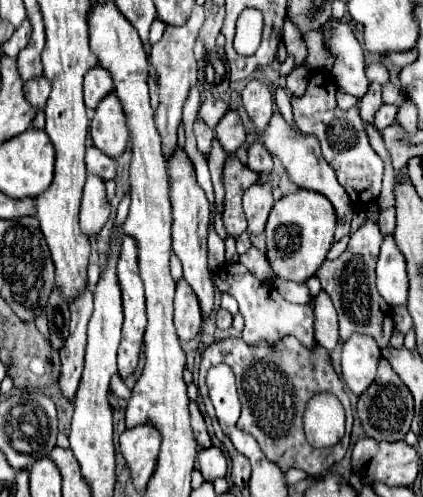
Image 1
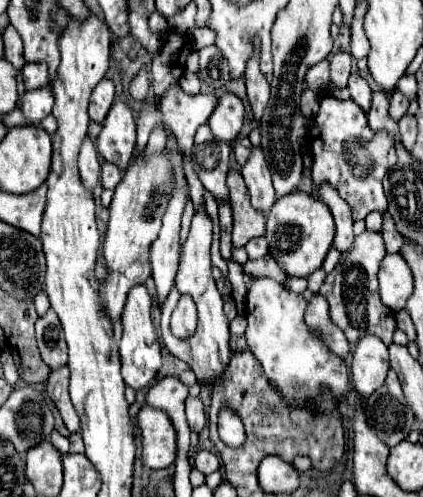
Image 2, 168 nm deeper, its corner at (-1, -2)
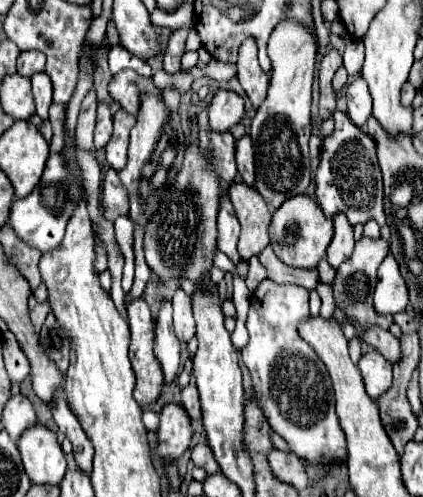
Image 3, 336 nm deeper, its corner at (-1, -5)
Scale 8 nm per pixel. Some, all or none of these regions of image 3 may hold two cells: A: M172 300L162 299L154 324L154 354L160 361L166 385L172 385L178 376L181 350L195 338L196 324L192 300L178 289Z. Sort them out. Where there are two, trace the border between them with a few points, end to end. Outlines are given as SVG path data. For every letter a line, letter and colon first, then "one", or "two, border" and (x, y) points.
A: two, border (171, 301), (172, 328), (182, 346)

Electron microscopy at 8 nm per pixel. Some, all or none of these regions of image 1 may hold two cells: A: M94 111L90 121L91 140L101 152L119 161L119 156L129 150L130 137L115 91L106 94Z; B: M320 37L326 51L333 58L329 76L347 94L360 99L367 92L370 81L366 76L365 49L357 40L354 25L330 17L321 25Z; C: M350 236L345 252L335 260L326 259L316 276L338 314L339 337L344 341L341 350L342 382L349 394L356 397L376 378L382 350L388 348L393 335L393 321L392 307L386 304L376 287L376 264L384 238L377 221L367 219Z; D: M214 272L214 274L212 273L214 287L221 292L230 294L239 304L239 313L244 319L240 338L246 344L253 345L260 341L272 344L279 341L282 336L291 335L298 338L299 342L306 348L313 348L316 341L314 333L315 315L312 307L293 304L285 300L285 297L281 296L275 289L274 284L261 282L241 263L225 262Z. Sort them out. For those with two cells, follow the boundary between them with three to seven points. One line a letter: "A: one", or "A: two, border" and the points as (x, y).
A: one
B: one
C: two, border (344, 341), (353, 333), (360, 332), (368, 334), (381, 350)
D: one

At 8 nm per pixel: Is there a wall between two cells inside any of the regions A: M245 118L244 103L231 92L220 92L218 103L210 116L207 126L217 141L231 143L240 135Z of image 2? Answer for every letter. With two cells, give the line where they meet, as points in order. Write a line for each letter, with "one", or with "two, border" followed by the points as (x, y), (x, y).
A: one

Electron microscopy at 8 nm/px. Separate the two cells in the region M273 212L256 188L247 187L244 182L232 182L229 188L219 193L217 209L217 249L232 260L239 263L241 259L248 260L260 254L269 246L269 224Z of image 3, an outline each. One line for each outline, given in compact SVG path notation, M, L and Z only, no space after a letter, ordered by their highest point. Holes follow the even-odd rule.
M232 182L226 190L229 193L237 219L241 225L237 251L241 259L248 260L251 257L257 256L260 254L260 251L269 246L269 224L273 212L269 209L267 201L256 191L256 188L247 187L244 182Z
M222 189L222 192L219 193L217 209L217 249L225 253L234 264L241 260L237 251L240 231L241 225L237 219L229 193L226 189Z

